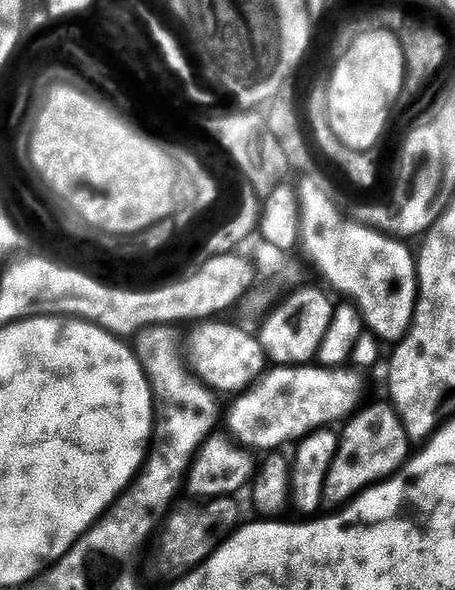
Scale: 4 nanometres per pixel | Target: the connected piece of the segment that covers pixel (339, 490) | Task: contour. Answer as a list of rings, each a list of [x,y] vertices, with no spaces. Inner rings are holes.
[[[386,408],[379,409],[376,413],[367,409],[363,414],[360,412],[358,416],[348,420],[342,426],[339,450],[335,456],[335,462],[329,467],[329,475],[323,492],[324,502],[328,506],[335,507],[344,499],[358,497],[364,489],[384,480],[385,475],[399,472],[408,461],[407,428],[403,426],[403,421],[394,408]]]

